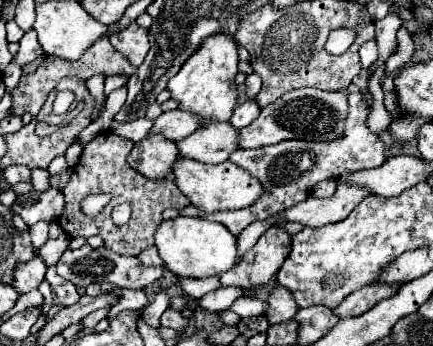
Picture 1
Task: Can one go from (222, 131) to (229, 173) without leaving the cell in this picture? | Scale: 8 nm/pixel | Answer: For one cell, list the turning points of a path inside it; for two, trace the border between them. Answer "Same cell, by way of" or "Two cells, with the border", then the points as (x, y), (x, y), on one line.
Two cells, with the border (180, 157), (188, 158), (191, 160), (198, 160), (199, 162), (204, 162), (207, 164), (220, 164), (221, 162), (225, 162), (225, 160), (229, 159)

